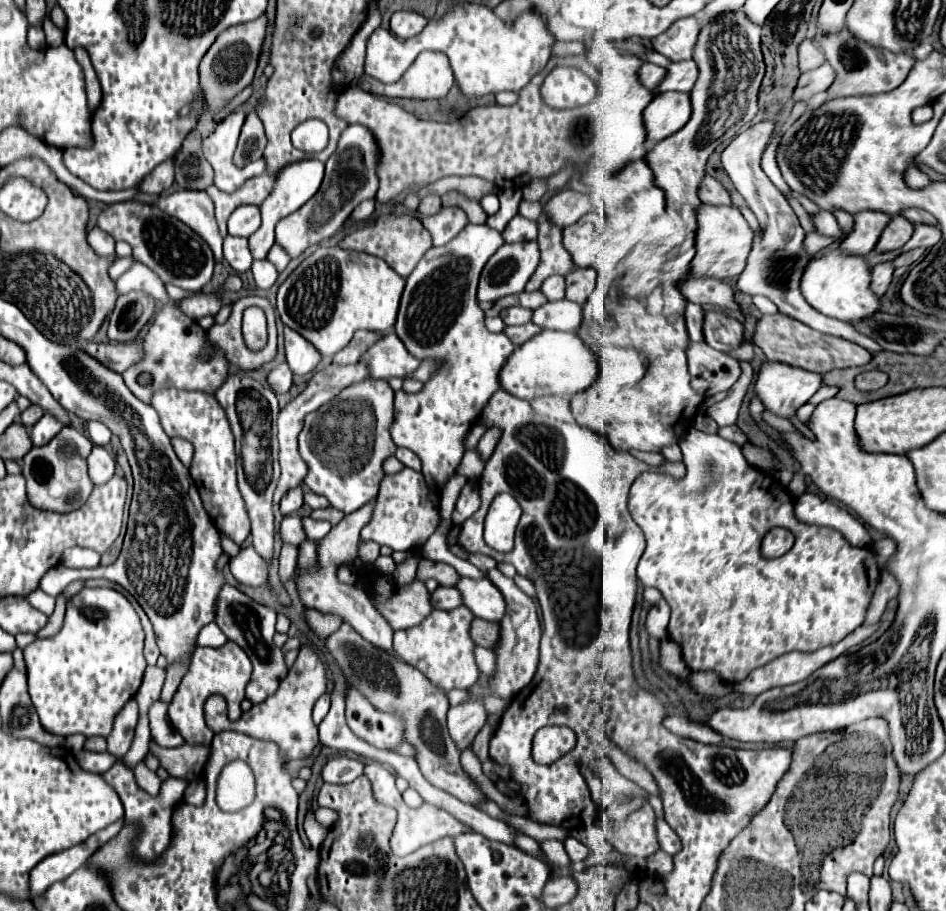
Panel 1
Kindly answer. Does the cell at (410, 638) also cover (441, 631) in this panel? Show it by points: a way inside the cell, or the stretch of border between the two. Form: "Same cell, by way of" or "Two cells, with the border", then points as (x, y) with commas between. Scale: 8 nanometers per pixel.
Same cell, by way of (426, 638)

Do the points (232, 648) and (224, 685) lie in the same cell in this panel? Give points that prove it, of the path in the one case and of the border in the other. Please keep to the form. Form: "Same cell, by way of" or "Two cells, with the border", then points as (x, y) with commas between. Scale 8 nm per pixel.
Same cell, by way of (226, 653)

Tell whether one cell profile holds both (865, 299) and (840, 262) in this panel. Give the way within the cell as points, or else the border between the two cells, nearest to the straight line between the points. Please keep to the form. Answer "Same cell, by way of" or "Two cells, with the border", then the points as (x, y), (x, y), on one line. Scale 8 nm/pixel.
Same cell, by way of (844, 285)

